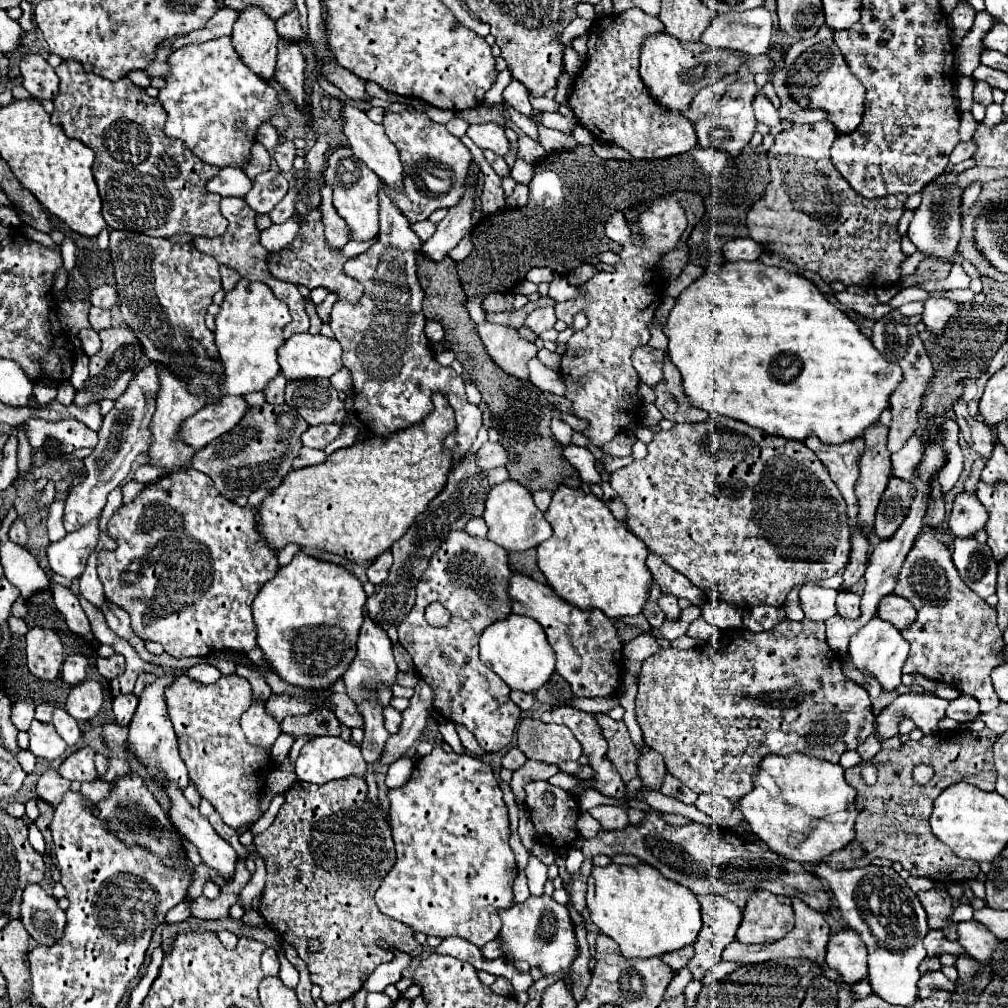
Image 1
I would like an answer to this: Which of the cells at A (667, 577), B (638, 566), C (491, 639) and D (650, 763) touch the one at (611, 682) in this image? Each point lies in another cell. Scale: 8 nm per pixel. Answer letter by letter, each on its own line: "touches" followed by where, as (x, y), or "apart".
A: apart
B: touches (576, 605)
C: touches (543, 631)
D: apart

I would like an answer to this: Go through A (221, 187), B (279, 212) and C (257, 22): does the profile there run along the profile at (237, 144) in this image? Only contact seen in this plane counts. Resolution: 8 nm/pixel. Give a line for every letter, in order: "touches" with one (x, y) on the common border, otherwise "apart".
A: touches (233, 166)
B: apart
C: touches (246, 63)

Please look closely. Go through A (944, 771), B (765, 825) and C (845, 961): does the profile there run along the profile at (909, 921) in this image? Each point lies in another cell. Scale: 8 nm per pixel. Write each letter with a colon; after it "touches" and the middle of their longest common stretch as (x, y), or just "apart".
A: touches (845, 869)
B: touches (815, 865)
C: touches (865, 947)

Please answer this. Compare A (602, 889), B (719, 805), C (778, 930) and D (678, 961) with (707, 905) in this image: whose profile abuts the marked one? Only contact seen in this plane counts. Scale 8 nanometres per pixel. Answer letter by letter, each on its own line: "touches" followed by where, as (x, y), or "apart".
A: touches (699, 932)
B: apart
C: touches (739, 924)
D: touches (692, 955)

